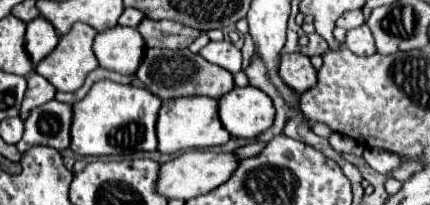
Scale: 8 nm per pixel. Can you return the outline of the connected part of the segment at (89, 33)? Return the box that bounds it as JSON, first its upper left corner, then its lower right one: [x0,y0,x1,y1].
[36,22,98,92]

